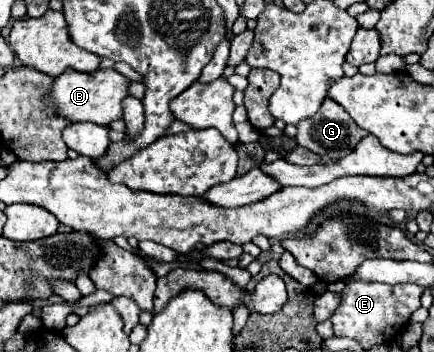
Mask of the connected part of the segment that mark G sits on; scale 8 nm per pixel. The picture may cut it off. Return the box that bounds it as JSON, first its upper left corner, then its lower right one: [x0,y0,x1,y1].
[297,99,367,159]

